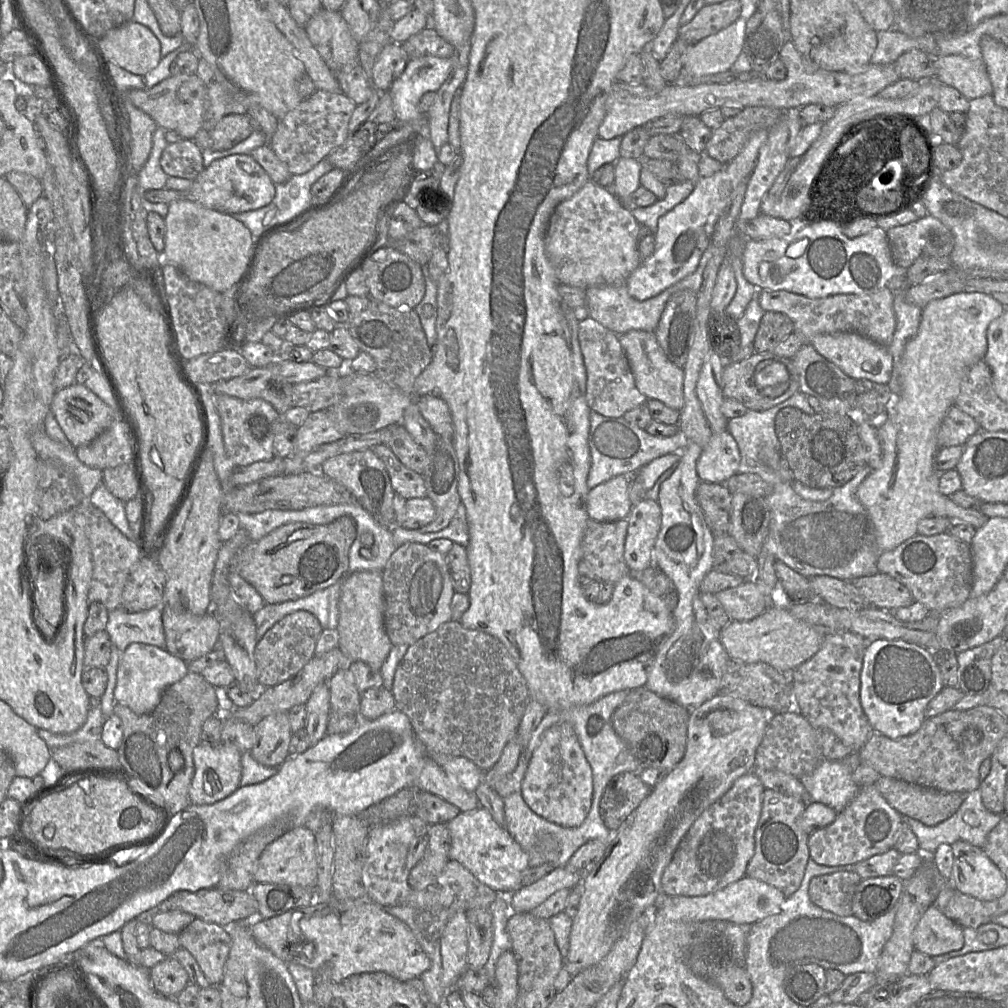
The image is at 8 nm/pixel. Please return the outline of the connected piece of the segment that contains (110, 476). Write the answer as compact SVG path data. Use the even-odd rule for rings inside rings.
M131 459L129 464L103 470L102 483L112 495L125 503L134 498L139 488L139 480Z

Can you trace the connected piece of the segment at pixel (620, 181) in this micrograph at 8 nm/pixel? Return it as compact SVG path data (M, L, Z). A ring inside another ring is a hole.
M619 157L614 163L615 196L628 206L628 198L640 186L642 160Z

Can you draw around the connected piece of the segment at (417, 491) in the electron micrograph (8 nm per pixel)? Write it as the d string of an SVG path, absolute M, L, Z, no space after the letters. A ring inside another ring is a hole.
M381 444L371 448L380 458L391 480L391 486L400 500L427 497L423 475L403 465L390 448Z

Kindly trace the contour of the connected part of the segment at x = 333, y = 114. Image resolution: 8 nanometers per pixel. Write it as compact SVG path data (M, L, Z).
M315 90L282 119L278 119L275 133L268 144L277 157L287 164L292 175L311 170L349 136L348 124L357 105L342 92Z

